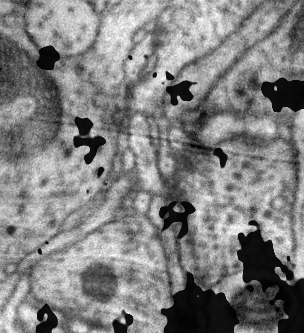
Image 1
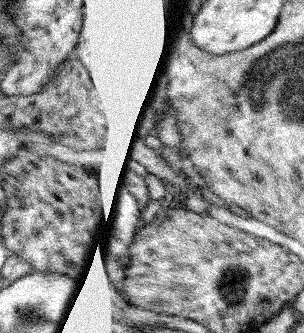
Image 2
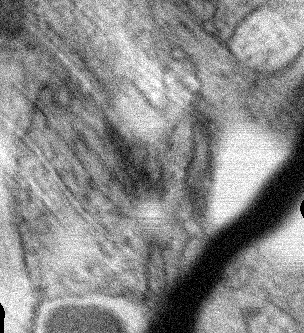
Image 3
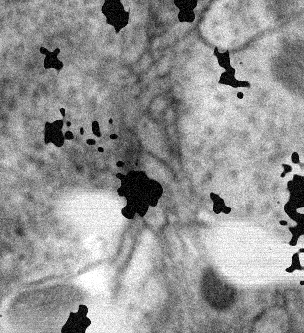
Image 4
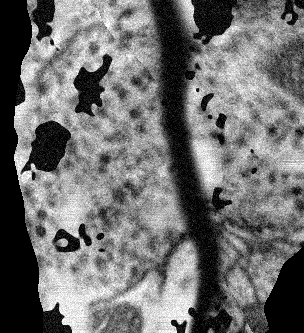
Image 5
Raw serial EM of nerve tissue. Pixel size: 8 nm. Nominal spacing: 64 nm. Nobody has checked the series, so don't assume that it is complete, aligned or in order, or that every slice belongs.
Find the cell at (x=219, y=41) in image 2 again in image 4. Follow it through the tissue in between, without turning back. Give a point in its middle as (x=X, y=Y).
(x=236, y=15)

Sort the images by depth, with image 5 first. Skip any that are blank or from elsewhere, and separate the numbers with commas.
5, 4, 3, 1, 2

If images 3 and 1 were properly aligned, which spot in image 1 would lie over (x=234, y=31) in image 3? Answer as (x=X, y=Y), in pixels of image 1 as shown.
(x=90, y=9)

